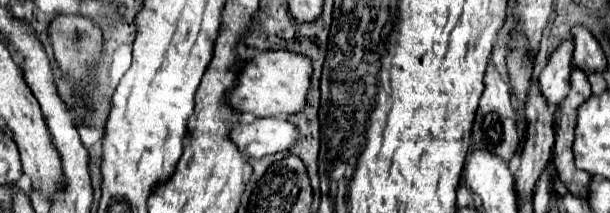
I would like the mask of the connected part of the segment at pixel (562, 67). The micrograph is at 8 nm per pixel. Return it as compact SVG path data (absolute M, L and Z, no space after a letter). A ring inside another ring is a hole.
M572 40L562 42L538 76L538 86L550 106L556 106L570 90L572 48Z

